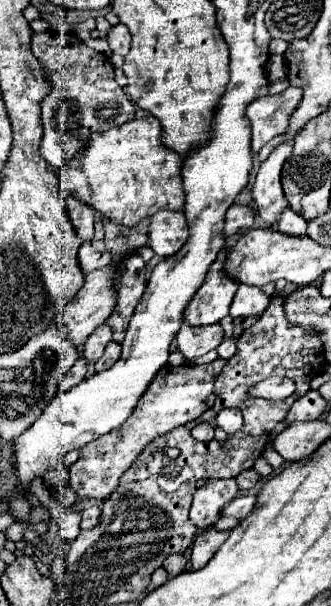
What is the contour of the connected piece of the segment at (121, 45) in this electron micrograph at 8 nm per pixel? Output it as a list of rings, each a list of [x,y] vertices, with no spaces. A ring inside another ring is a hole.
[[[116,24],[108,32],[108,44],[110,44],[114,54],[126,56],[130,52],[130,32],[128,32],[128,28],[124,24]]]

